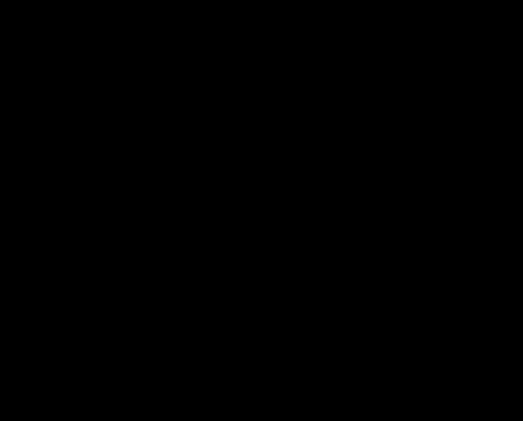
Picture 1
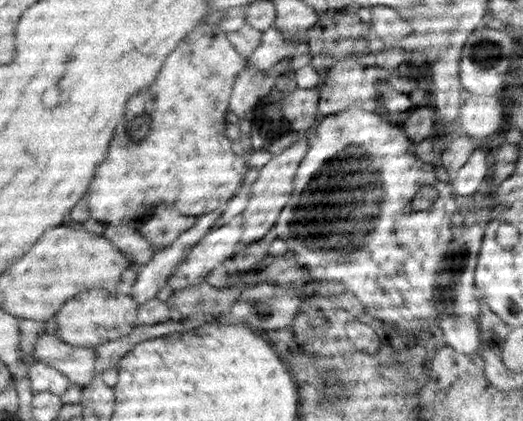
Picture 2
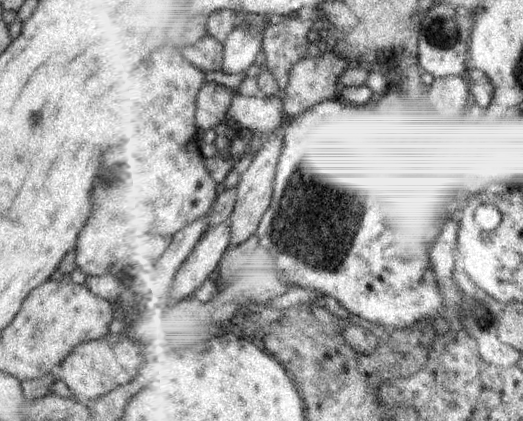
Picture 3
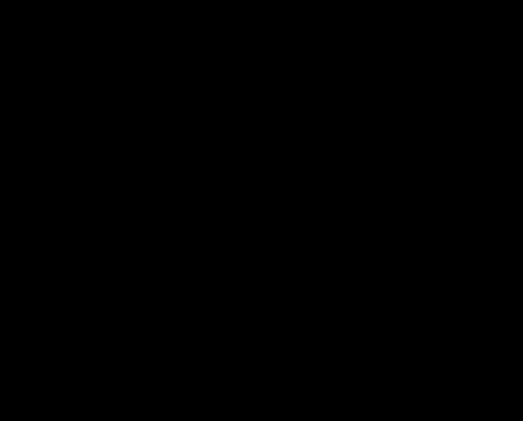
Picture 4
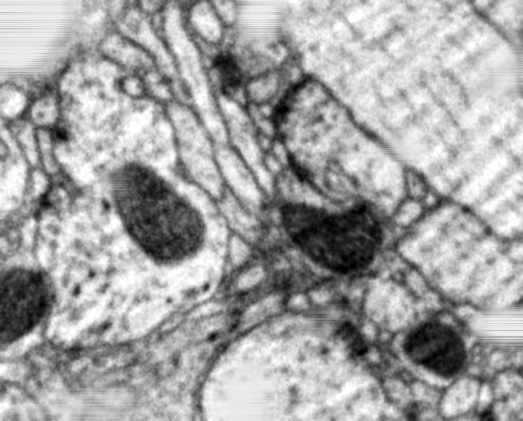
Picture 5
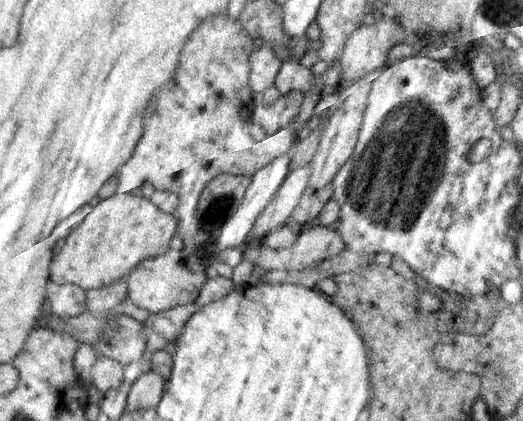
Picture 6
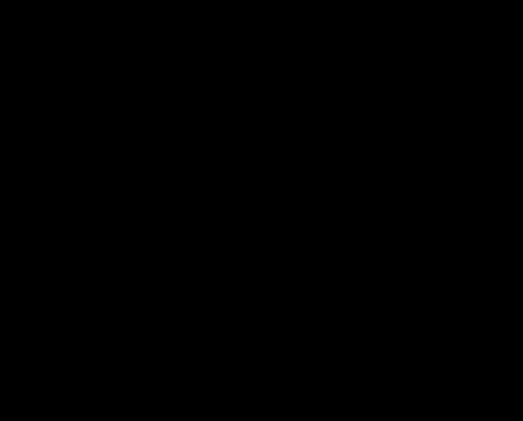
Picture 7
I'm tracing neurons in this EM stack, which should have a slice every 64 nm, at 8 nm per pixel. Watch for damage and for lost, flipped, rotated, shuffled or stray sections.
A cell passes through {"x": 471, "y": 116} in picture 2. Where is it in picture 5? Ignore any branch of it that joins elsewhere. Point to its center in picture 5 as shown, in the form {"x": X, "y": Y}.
{"x": 9, "y": 102}

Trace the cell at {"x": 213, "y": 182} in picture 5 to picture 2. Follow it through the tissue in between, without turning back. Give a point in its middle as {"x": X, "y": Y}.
{"x": 270, "y": 194}

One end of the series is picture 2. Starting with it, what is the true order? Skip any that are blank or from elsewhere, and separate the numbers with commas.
2, 3, 6, 5

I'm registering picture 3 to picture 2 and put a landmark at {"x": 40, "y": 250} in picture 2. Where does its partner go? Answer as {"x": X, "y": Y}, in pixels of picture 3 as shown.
{"x": 28, "y": 309}

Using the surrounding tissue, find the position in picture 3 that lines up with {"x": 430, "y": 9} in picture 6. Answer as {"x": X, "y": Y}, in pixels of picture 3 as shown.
{"x": 375, "y": 35}

